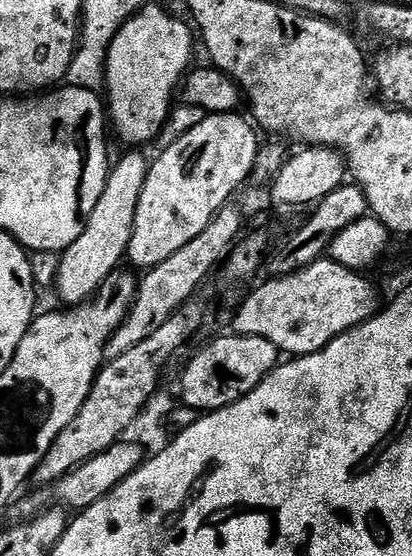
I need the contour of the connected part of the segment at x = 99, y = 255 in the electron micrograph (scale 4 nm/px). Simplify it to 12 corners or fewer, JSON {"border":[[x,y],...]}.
{"border":[[141,150],[109,168],[80,237],[61,252],[63,304],[93,299],[127,258],[150,172]]}

